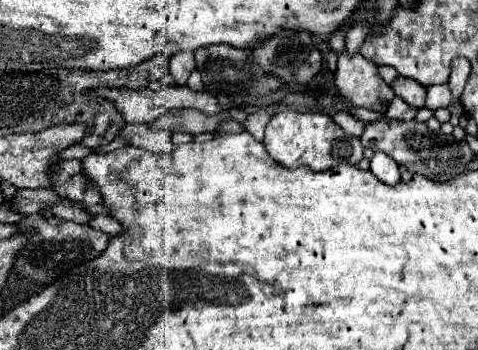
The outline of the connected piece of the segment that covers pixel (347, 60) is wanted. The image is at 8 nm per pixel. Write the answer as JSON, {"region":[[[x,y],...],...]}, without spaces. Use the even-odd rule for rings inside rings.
{"region":[[[347,50],[337,52],[337,58],[335,86],[339,94],[355,106],[385,112],[393,98],[393,90],[379,76],[379,66],[361,54],[349,56]]]}

